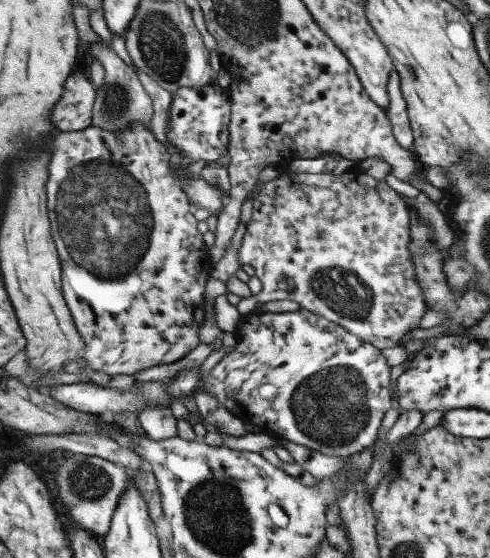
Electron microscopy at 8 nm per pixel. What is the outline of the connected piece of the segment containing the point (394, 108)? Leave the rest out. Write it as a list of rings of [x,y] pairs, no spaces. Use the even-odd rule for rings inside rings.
[[[396,70],[390,72],[387,89],[390,104],[386,113],[391,121],[392,133],[402,148],[412,150],[414,136],[407,114],[408,107],[401,92],[399,73]]]

